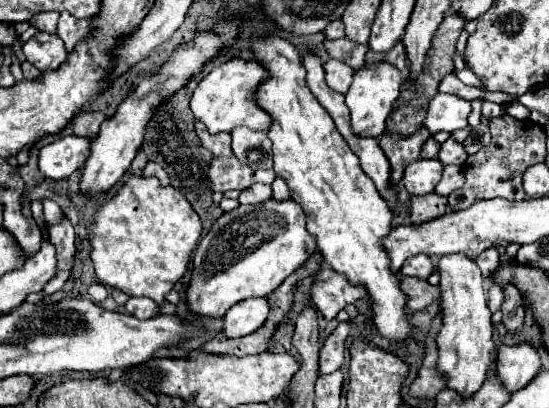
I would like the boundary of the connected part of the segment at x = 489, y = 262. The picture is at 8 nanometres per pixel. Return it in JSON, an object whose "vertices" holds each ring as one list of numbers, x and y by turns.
{"vertices":[[488,248,484,250,478,258,476,258,478,268,482,270,482,276,492,276,498,268,500,268,500,254,496,248]]}

